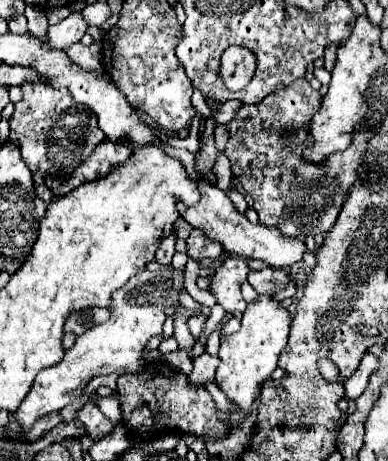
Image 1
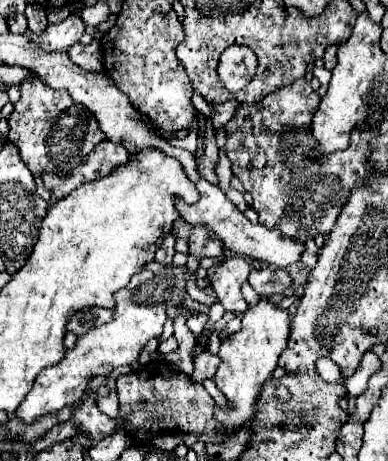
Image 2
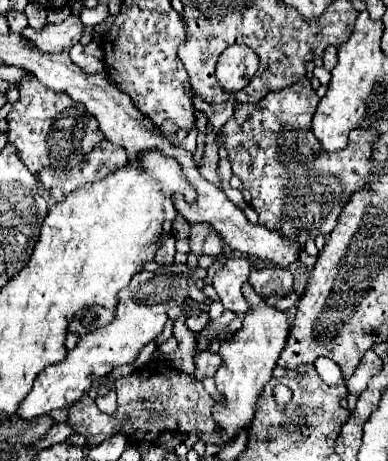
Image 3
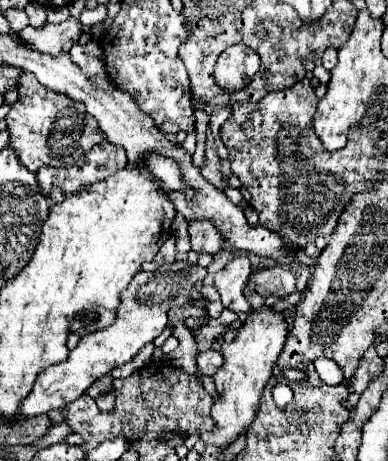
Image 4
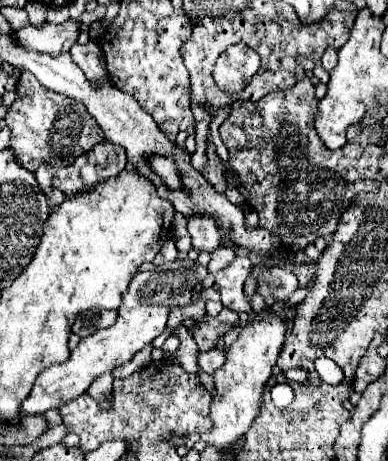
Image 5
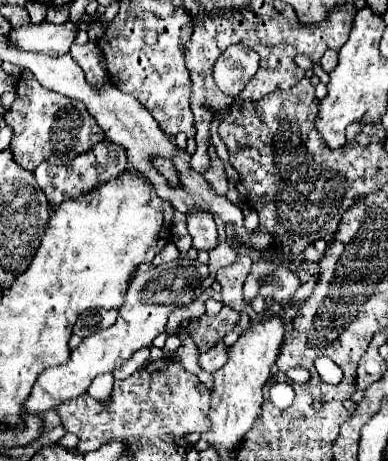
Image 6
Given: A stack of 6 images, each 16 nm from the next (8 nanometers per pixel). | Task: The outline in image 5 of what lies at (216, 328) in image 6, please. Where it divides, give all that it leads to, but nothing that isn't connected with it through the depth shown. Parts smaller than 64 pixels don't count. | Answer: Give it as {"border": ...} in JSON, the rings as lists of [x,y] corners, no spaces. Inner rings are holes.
{"border":[[[224,308],[220,312],[220,316],[212,318],[212,316],[204,316],[204,320],[200,322],[200,326],[190,328],[194,340],[198,346],[202,346],[202,350],[212,348],[228,330],[232,330],[232,324],[238,322],[238,314],[232,312],[230,308]]]}

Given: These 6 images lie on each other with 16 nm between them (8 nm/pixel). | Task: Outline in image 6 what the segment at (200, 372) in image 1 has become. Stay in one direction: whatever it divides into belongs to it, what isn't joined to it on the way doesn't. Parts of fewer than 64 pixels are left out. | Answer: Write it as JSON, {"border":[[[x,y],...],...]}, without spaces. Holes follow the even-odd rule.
{"border":[[[224,342],[216,344],[208,352],[200,354],[200,366],[202,366],[202,370],[206,370],[210,374],[216,372],[218,368],[222,368],[224,362],[226,362],[226,346],[224,346]]]}

